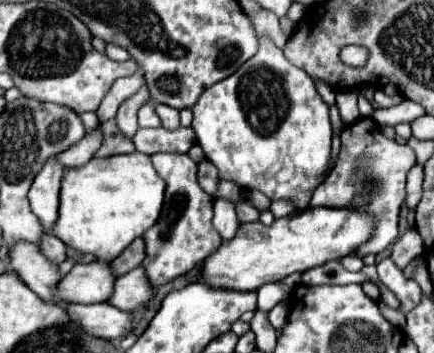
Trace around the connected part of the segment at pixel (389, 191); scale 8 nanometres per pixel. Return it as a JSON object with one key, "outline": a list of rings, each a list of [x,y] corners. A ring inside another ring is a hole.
{"outline":[[[362,118],[350,126],[346,126],[340,134],[342,148],[338,154],[338,160],[312,196],[310,206],[328,206],[328,208],[360,208],[366,212],[372,212],[378,220],[378,226],[374,230],[374,236],[358,248],[358,256],[366,254],[378,254],[388,244],[392,244],[398,236],[398,214],[400,206],[406,198],[406,174],[416,164],[414,152],[406,144],[398,144],[396,140],[386,138],[378,124],[372,118]],[[366,156],[366,162],[356,168],[356,160]]]}

